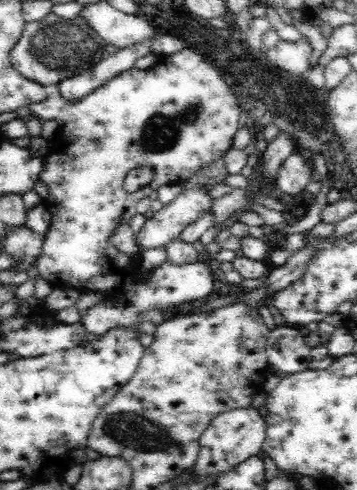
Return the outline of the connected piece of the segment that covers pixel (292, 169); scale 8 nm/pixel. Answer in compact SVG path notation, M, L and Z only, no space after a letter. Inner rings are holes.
M294 152L282 163L273 182L280 193L296 195L305 189L308 178L315 176L310 162L304 162L300 154Z

